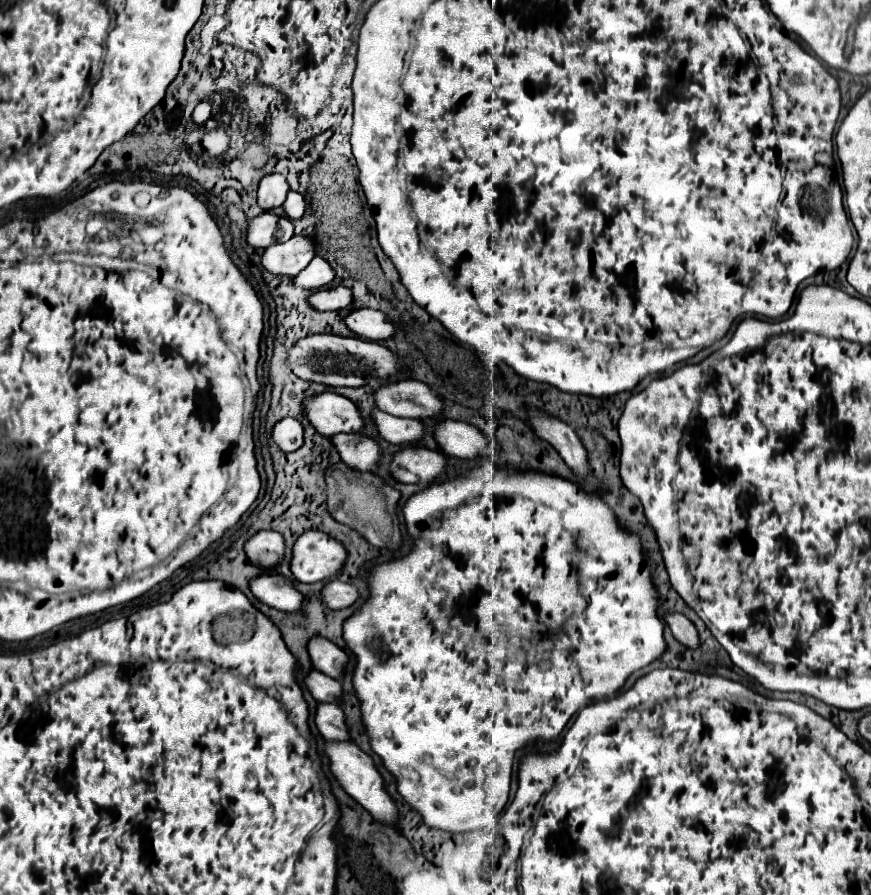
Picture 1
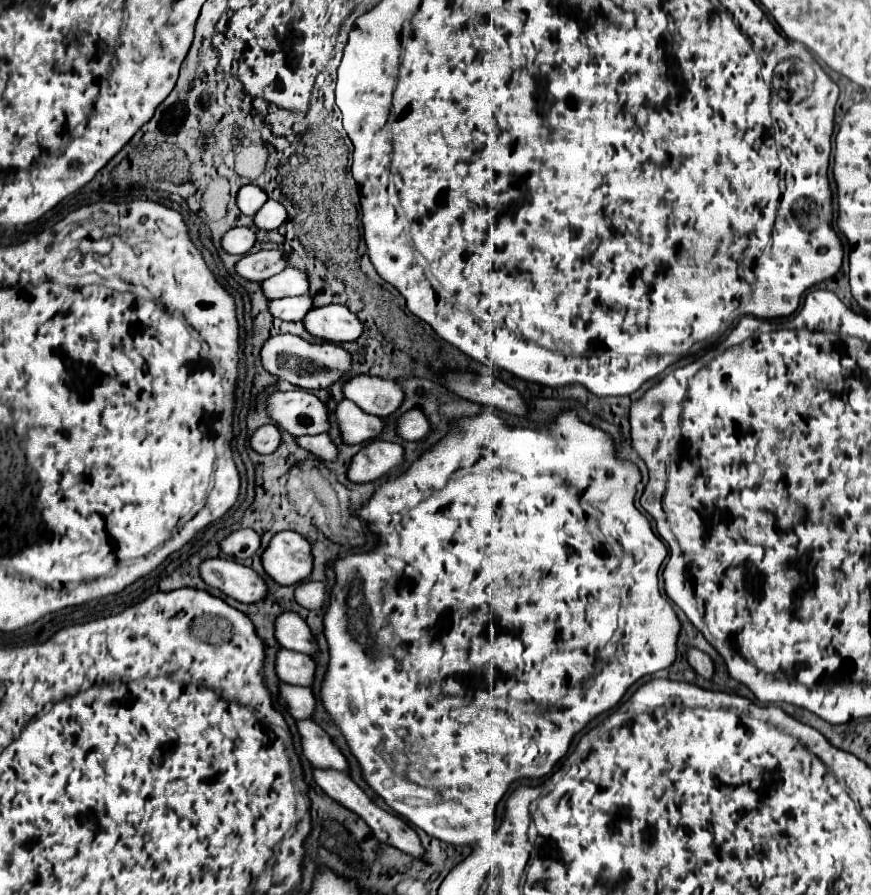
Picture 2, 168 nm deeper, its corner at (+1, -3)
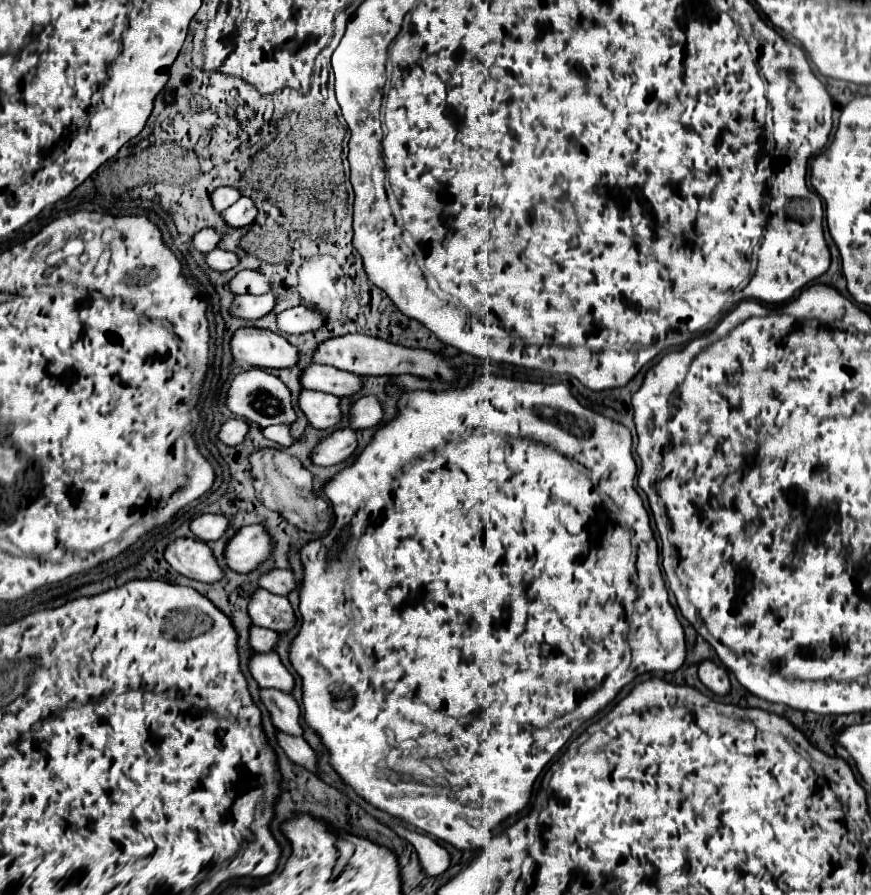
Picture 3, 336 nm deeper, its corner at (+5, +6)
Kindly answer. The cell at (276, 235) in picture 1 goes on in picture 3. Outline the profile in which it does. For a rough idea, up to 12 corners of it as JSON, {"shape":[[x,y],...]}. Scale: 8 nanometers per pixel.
{"shape":[[203,228],[195,234],[193,246],[211,252],[219,246],[221,232]]}

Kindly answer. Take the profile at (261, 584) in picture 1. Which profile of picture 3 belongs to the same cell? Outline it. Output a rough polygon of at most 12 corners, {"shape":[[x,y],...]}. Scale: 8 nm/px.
{"shape":[[173,540],[165,558],[187,578],[211,584],[225,566],[201,540]]}

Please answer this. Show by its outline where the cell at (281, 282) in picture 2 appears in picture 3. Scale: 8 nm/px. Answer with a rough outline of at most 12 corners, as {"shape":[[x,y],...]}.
{"shape":[[241,270],[231,280],[235,294],[267,294],[271,278]]}

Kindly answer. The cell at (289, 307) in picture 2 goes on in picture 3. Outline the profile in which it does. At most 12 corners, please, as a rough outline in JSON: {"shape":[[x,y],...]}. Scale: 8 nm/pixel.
{"shape":[[237,296],[231,312],[257,320],[273,312],[277,296]]}

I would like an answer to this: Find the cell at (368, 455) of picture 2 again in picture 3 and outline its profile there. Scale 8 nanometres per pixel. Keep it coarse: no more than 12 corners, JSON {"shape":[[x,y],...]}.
{"shape":[[353,428],[335,430],[313,452],[313,464],[333,466],[357,454]]}

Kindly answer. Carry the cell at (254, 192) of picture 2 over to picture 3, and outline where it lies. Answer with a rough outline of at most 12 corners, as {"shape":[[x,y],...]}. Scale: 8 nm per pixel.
{"shape":[[221,186],[211,196],[213,208],[223,212],[241,198],[235,186]]}

